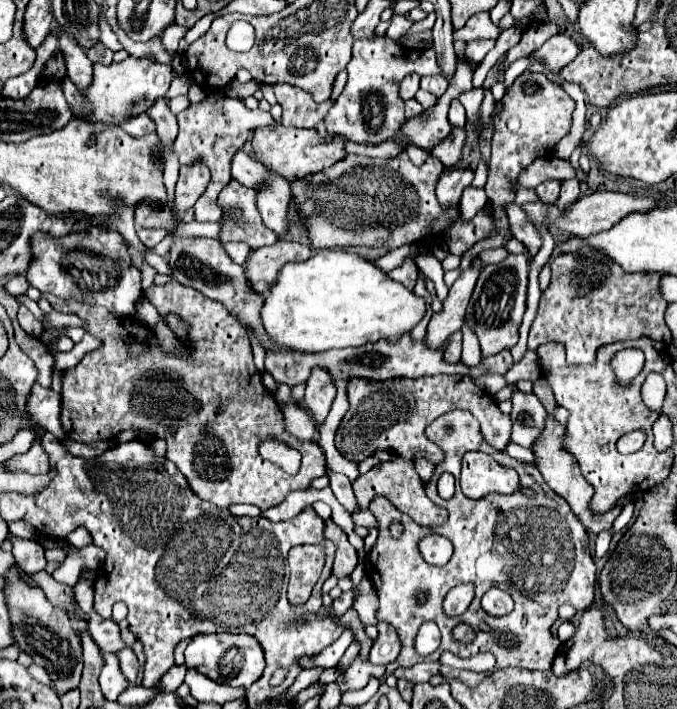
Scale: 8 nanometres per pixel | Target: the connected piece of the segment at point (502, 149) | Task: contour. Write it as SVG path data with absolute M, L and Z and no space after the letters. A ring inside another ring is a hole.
M525 72L521 74L511 88L507 88L503 100L495 102L495 136L491 140L491 164L489 164L489 178L485 184L487 196L493 202L495 212L495 234L479 240L462 256L459 266L461 271L470 267L474 257L489 248L505 246L505 240L511 238L509 220L505 214L505 206L515 202L515 188L519 186L519 174L533 164L539 156L545 156L549 150L557 146L557 142L569 134L571 114L575 110L575 100L557 84L551 82L545 74Z

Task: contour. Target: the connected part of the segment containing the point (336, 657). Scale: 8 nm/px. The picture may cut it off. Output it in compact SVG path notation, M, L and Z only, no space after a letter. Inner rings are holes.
M345 632L335 644L327 646L319 656L301 658L301 660L299 660L299 666L301 666L303 670L307 670L307 668L317 668L317 666L321 666L321 668L333 668L333 666L337 666L339 660L341 660L341 656L343 656L343 652L345 652L347 646L351 644L351 638L353 638L351 632Z

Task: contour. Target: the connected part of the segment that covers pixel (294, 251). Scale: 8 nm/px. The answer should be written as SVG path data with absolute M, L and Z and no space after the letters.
M277 240L273 246L265 246L255 250L247 262L247 278L251 280L251 286L267 294L269 288L277 282L279 270L287 262L303 262L311 256L311 248L301 244L301 242L287 242L287 240Z

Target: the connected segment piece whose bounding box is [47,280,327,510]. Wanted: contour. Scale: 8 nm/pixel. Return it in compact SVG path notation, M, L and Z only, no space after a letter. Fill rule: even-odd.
M169 282L165 286L151 286L145 290L149 302L159 310L161 316L173 312L191 324L189 328L189 362L163 354L155 332L141 322L131 318L115 318L105 308L81 304L77 300L63 300L57 296L47 298L57 312L77 314L87 320L87 330L103 340L103 346L87 352L83 360L65 372L63 380L63 408L61 422L63 428L69 428L69 438L79 442L97 442L111 440L121 430L145 430L157 438L167 440L167 458L177 464L177 468L187 478L191 490L205 502L211 502L219 508L229 508L239 502L255 504L261 510L277 506L285 500L285 496L293 490L307 490L313 478L323 476L327 470L323 450L319 444L303 444L293 436L283 432L283 424L279 424L279 408L275 408L275 398L263 388L261 374L253 364L251 342L245 328L233 320L233 316L215 300L203 296L199 290L183 286L179 282ZM267 436L277 436L277 440L301 452L303 462L297 476L285 474L279 466L265 462L259 456L259 444Z

